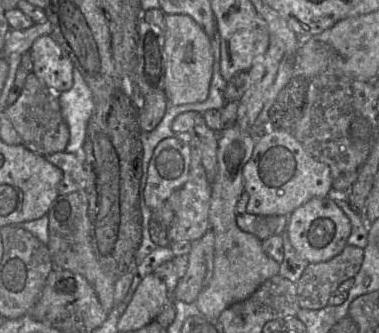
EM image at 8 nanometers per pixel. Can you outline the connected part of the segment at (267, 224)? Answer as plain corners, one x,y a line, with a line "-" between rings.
243,192
236,205
236,223
240,230
251,233
258,239
280,235
287,225
287,216
258,216
249,214
246,206
249,196

